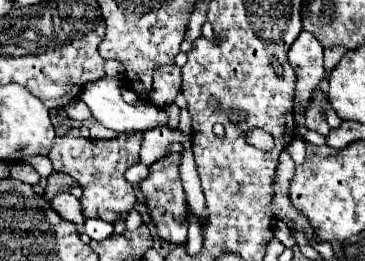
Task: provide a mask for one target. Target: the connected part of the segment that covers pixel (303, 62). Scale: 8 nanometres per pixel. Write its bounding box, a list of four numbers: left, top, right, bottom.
[288,30,326,138]

